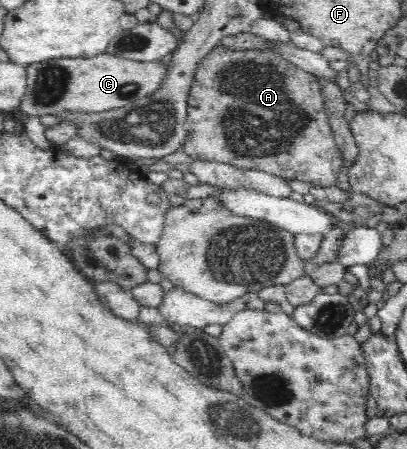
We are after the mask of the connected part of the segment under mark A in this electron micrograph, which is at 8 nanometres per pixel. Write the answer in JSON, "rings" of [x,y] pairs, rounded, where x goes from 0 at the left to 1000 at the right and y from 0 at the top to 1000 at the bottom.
{"rings":[[[531,100],[486,145],[459,229],[459,307],[447,332],[477,359],[553,363],[794,419],[828,405],[848,363],[806,274],[791,185],[678,114],[570,111]]]}

